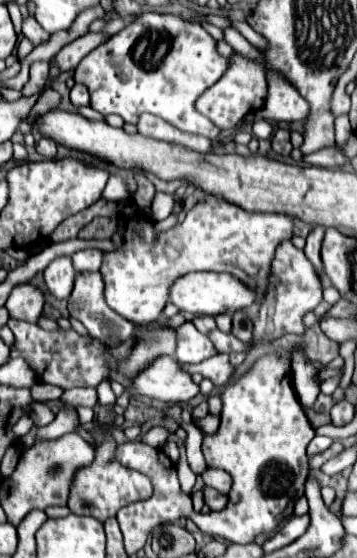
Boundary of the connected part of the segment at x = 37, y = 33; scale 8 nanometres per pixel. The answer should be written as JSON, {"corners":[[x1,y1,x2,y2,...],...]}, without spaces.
{"corners":[[26,18,26,20,24,20,22,34,30,38,32,46,38,46,38,44,42,44,42,42,50,40,50,34,48,34,48,32,44,32,44,30,40,28,40,24,38,24,34,18]]}

